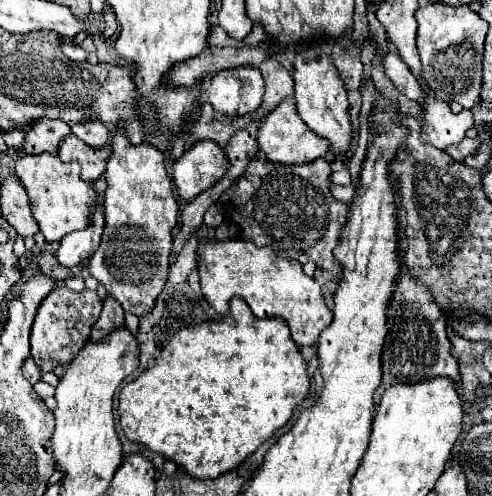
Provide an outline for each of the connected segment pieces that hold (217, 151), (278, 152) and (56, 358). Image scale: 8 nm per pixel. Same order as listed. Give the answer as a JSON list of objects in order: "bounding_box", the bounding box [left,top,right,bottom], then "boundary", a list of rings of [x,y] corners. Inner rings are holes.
[{"bounding_box":[174,140,230,200],"boundary":[[[200,140],[194,142],[192,148],[188,148],[176,162],[174,162],[174,184],[178,188],[178,196],[182,200],[190,200],[194,196],[198,196],[200,192],[208,190],[210,186],[214,186],[226,172],[230,170],[230,162],[228,156],[224,154],[224,148],[220,148],[216,142],[212,140]]]},{"bounding_box":[256,98,328,164],"boundary":[[[294,98],[282,100],[260,122],[256,140],[258,140],[258,148],[266,154],[266,160],[272,164],[308,164],[308,162],[314,162],[316,158],[324,158],[328,152],[328,142],[324,142],[322,138],[316,138],[316,134],[312,134],[308,126],[302,122],[302,118],[298,116]]]},{"bounding_box":[30,286,102,372],"boundary":[[[66,286],[54,288],[40,304],[32,326],[30,346],[32,346],[32,358],[36,366],[42,372],[54,372],[56,366],[68,364],[86,346],[88,334],[96,324],[100,310],[102,310],[102,302],[98,300],[98,294],[94,290],[72,292]]]}]

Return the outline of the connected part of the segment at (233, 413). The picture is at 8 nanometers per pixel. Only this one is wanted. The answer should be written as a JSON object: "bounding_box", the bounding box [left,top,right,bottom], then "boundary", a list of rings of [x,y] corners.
{"bounding_box":[118,298,310,480],"boundary":[[[232,298],[232,304],[230,304],[230,314],[224,316],[224,318],[232,318],[232,324],[224,322],[224,320],[206,320],[206,322],[200,322],[196,326],[190,326],[190,328],[182,328],[180,332],[176,332],[170,342],[164,346],[164,350],[160,352],[160,356],[156,358],[154,366],[146,368],[136,380],[132,380],[130,384],[126,384],[120,392],[120,406],[118,406],[118,414],[120,414],[120,428],[124,432],[124,436],[132,442],[138,442],[138,444],[144,444],[148,450],[156,452],[156,454],[162,454],[166,460],[174,460],[178,466],[182,466],[192,478],[200,478],[200,480],[206,480],[206,478],[218,478],[220,474],[236,468],[240,462],[246,460],[246,456],[250,456],[252,452],[256,452],[256,448],[268,440],[274,430],[282,428],[290,416],[292,416],[292,410],[296,408],[296,404],[300,404],[306,394],[308,394],[308,388],[310,388],[310,378],[306,376],[306,362],[298,350],[298,346],[292,342],[292,336],[290,336],[290,330],[288,330],[288,324],[284,320],[278,320],[278,318],[256,318],[252,314],[252,310],[248,310],[248,304],[242,300],[242,298]]]}

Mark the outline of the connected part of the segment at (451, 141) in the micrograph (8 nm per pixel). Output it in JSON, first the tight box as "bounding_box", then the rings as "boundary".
{"bounding_box":[422,92,474,150],"boundary":[[[430,92],[424,100],[424,122],[422,122],[422,142],[432,144],[440,150],[460,144],[468,128],[474,126],[470,110],[452,114],[448,104],[436,100]]]}

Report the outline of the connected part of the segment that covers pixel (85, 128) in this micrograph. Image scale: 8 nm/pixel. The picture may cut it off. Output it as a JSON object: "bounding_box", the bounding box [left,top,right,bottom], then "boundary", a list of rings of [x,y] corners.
{"bounding_box":[72,122,110,148],"boundary":[[[80,122],[72,126],[72,134],[78,136],[88,146],[96,146],[96,148],[104,146],[110,138],[110,130],[102,122]]]}

